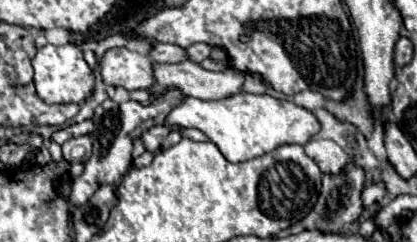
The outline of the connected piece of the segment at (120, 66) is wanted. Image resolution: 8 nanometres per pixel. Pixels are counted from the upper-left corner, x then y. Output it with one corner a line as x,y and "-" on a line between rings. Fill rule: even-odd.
113,48
101,60
101,76
105,84
123,86
127,90
149,90
155,86
153,60
127,48

